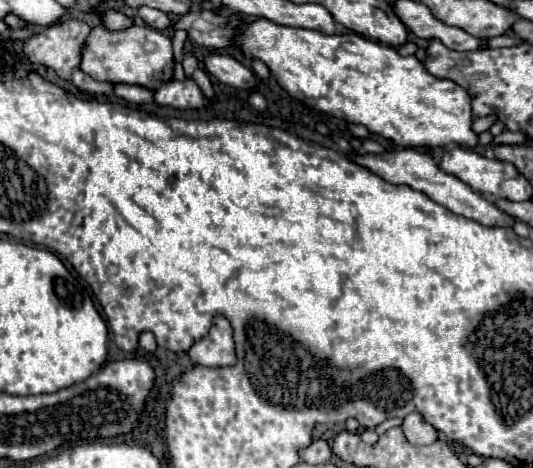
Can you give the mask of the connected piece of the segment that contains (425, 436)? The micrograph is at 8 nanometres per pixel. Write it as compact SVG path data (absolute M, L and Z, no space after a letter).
M411 412L403 418L403 432L405 432L405 438L411 442L411 444L431 444L437 440L439 432L435 428L431 428L425 418L419 414L419 412Z

